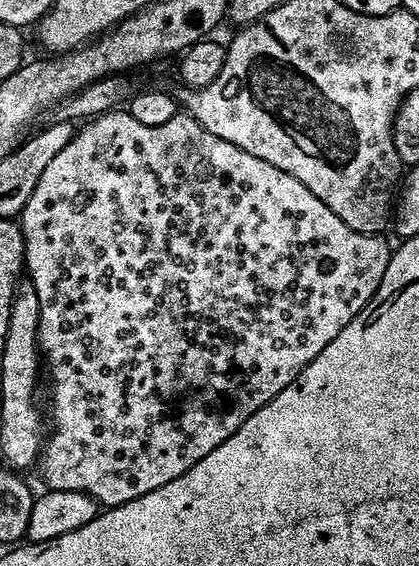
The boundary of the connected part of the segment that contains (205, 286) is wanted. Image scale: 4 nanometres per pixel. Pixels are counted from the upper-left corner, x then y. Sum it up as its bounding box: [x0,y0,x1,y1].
[19,110,391,508]

